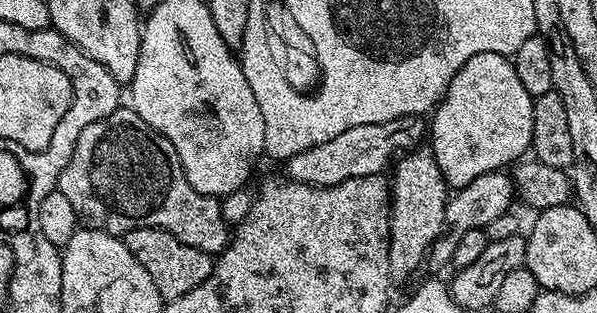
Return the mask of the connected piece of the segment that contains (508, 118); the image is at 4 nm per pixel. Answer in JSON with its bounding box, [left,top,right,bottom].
[429,52,535,187]

